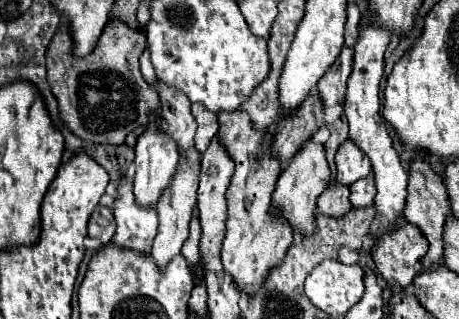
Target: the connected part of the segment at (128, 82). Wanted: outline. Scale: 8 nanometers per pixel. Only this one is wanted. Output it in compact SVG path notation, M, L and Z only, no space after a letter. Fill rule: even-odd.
M110 18L96 48L84 56L78 58L72 52L72 36L70 36L70 26L62 24L58 32L54 34L48 52L46 52L46 68L48 68L48 82L50 88L58 100L60 108L60 118L64 124L82 140L92 142L92 144L122 144L126 140L126 134L132 132L136 126L146 126L148 124L148 112L154 112L160 116L160 98L156 90L144 82L142 72L140 72L140 56L144 52L146 36L142 30L132 30L126 22L118 18Z

